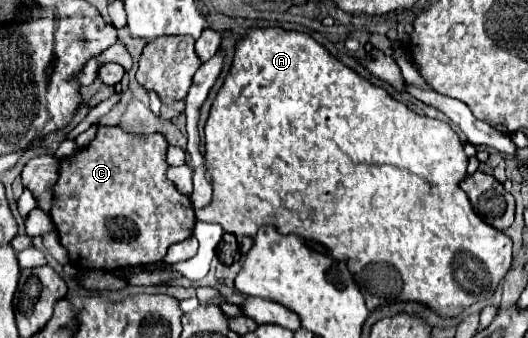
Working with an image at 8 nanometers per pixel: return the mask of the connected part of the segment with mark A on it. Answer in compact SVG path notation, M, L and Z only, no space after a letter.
M278 27L252 29L248 37L242 39L236 47L232 67L226 75L222 89L218 91L218 97L212 103L204 133L206 133L204 157L208 171L212 175L214 195L210 205L196 211L196 219L218 223L224 227L224 231L234 235L254 237L254 233L262 225L272 225L282 235L300 235L304 239L314 239L322 243L324 247L330 249L332 257L346 261L350 273L362 287L370 311L392 301L414 301L426 305L428 309L436 311L442 317L456 317L466 307L474 305L480 295L494 293L498 283L504 279L504 275L512 265L512 239L502 231L494 229L492 225L488 225L484 219L480 219L474 213L466 193L460 189L460 181L466 179L468 157L464 155L464 145L460 137L450 129L450 125L430 117L420 117L406 105L394 101L382 87L376 87L366 79L362 79L360 75L356 75L352 69L334 59L320 43L316 43L306 33L284 31Z

